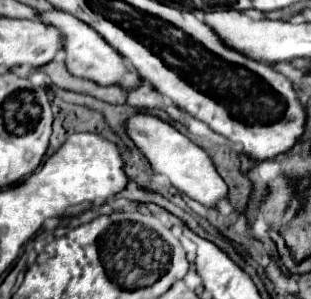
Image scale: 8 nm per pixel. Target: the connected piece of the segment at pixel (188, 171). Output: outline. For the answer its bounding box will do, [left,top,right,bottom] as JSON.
[126,115,228,207]

